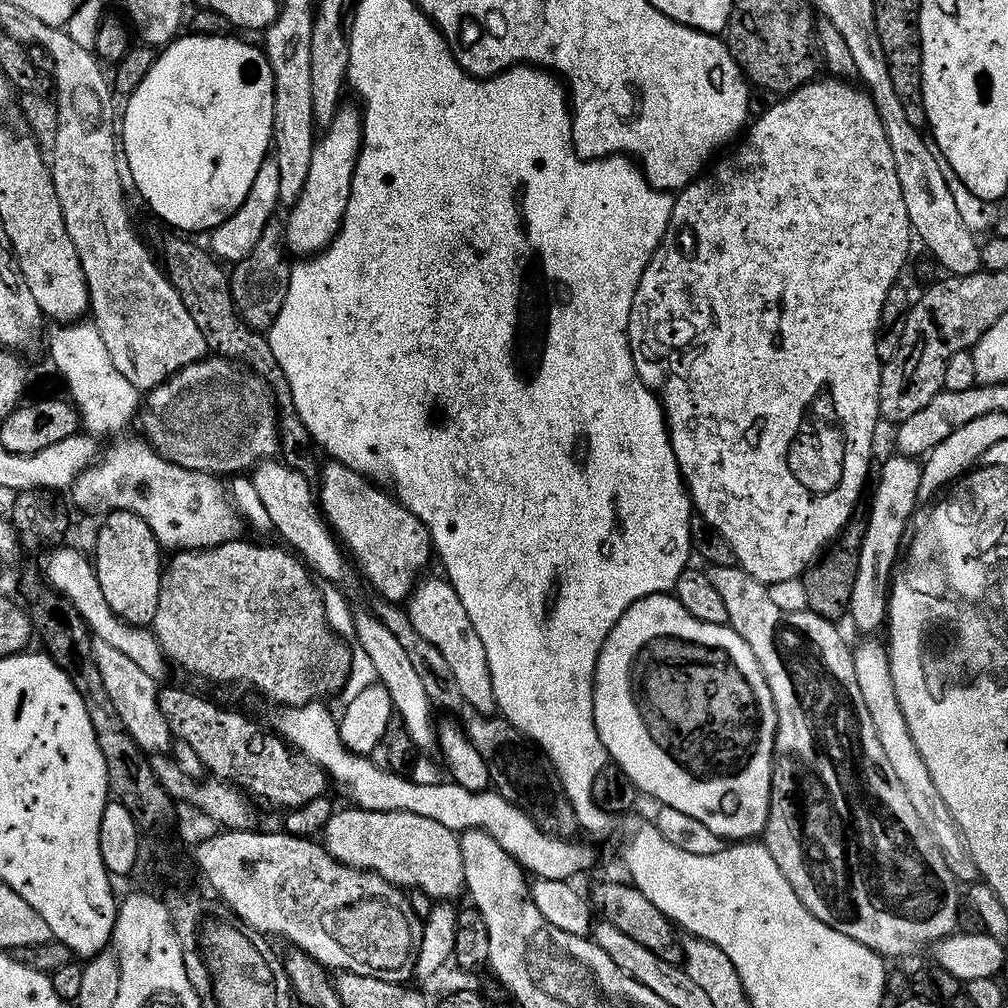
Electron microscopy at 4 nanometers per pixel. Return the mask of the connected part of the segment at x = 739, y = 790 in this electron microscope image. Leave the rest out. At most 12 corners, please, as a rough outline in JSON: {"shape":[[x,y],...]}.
{"shape":[[675,595],[614,622],[608,759],[725,842],[761,835],[776,707]]}

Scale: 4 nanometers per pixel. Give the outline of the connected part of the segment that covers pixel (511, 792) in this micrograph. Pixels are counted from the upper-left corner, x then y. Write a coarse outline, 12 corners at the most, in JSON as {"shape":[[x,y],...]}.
{"shape":[[407,607],[371,611],[402,645],[429,700],[490,762],[495,791],[553,836],[578,813],[547,756],[507,720],[464,701]]}

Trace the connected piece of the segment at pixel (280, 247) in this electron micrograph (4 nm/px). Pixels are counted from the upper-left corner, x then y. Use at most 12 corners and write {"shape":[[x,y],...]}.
{"shape":[[273,218],[228,278],[242,322],[267,333],[292,269]]}

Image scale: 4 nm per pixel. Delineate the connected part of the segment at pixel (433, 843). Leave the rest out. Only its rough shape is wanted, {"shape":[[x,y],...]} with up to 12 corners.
{"shape":[[422,814],[329,815],[324,848],[436,902],[465,891],[460,837]]}

